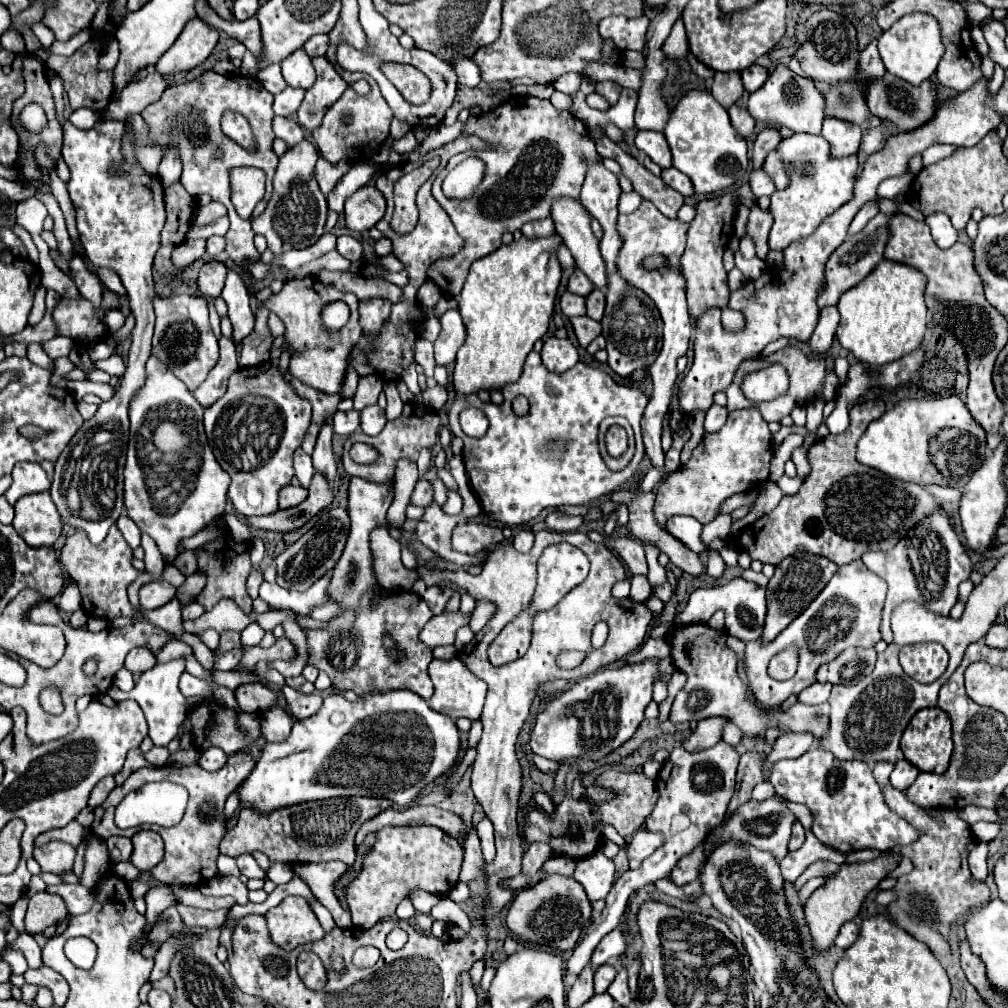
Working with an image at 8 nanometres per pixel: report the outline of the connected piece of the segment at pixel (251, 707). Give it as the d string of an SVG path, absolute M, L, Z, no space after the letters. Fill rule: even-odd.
M244 684L236 688L236 700L242 708L242 712L256 714L266 712L270 708L278 706L278 692L270 690L264 684Z

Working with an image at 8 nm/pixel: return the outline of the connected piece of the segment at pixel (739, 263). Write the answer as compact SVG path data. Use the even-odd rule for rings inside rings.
M736 250L736 268L740 268L740 272L744 274L746 280L754 280L756 276L760 276L760 272L766 270L766 262L762 262L762 260L746 260Z

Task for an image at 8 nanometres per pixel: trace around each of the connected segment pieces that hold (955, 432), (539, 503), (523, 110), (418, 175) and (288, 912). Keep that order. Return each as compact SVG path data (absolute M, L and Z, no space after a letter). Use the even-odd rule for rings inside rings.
M958 396L898 402L892 410L870 422L868 430L858 440L856 450L860 464L876 468L892 478L952 488L964 486L986 454L986 432L972 420Z
M530 352L520 380L500 388L500 392L504 396L500 406L482 402L476 394L470 394L458 396L448 412L450 430L464 440L462 456L474 494L480 504L484 504L482 512L490 520L504 526L520 526L526 524L530 516L536 518L544 508L588 504L620 490L638 472L638 464L644 458L640 420L648 402L638 386L620 386L600 368L582 362L564 374L554 374L542 364L538 352ZM516 396L528 398L528 414L514 414L512 400ZM468 406L480 408L490 420L490 428L482 438L466 436L458 424L460 410ZM606 416L624 416L634 428L634 462L620 472L612 472L598 450L598 426Z
M528 96L508 98L504 104L490 112L484 112L482 116L470 116L463 134L474 134L486 140L490 144L490 150L464 152L450 158L448 166L436 178L434 196L448 212L466 244L458 254L437 260L427 271L427 279L435 283L444 295L454 298L460 296L470 264L494 252L500 246L504 232L516 232L528 220L548 218L554 196L578 198L584 182L584 158L600 158L582 122L578 122L568 110L556 110L550 100ZM466 156L478 156L480 160L484 160L484 180L468 200L450 200L442 192L442 180L454 166L466 160Z
M434 156L432 160L424 162L420 168L408 172L404 178L400 178L396 182L394 188L394 202L396 202L396 210L392 216L392 230L396 234L408 234L414 230L416 226L416 192L420 188L422 182L426 182L426 178L432 176L434 168L440 166L440 160Z
M288 896L288 898L284 898L276 908L268 910L266 922L268 922L268 930L270 930L272 940L276 944L280 944L284 950L294 950L296 946L320 940L320 936L326 934L322 930L320 922L316 920L316 914L312 912L312 908L308 906L308 902L302 896Z

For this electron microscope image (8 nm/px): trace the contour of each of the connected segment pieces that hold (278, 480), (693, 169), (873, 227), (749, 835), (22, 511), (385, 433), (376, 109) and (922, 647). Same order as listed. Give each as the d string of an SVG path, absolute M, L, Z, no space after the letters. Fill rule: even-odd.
M278 360L264 362L256 368L240 368L230 376L230 384L226 394L204 410L204 428L212 452L218 464L230 474L232 484L228 496L242 516L262 516L274 514L278 510L278 492L288 486L294 478L292 468L292 454L302 444L304 434L310 426L312 406L308 400L300 398L292 384L282 376L278 368Z
M688 92L672 110L664 136L672 150L674 168L692 180L698 194L722 194L748 174L748 144L730 124L726 108L720 106L710 92Z
M876 214L858 234L848 236L830 256L828 264L826 264L826 290L820 294L818 298L818 306L826 308L826 306L836 306L840 296L856 286L860 280L864 280L874 268L876 264L884 258L884 246L888 240L888 218L886 214Z
M772 796L768 800L762 802L746 802L738 808L738 812L734 812L724 824L720 824L718 828L712 830L712 834L708 836L708 842L726 842L726 840L740 840L740 842L750 842L752 846L760 848L760 850L770 850L778 860L782 860L786 856L786 844L788 844L788 836L790 830L794 826L794 822L798 822L798 816L786 808L786 800L782 796Z
M48 492L20 498L12 526L28 546L52 546L62 534L60 514Z
M406 404L404 406L404 412L400 418L396 420L390 420L386 422L384 430L378 434L378 436L364 436L362 432L356 432L352 434L346 444L344 444L344 454L342 454L342 462L344 462L344 468L350 476L360 476L364 480L370 480L370 482L388 482L390 478L394 478L394 468L396 468L396 462L400 458L408 458L408 460L418 460L418 452L420 448L432 448L436 438L438 438L438 426L440 426L440 418L436 412L430 412L426 408L420 408L418 404ZM354 442L364 442L364 444L370 444L372 448L378 450L378 464L356 464L348 450Z
M370 78L370 94L362 96L356 94L352 88L348 88L326 112L322 124L318 128L312 130L312 138L314 144L320 152L322 158L326 158L330 164L338 164L340 160L368 160L372 158L372 153L379 151L380 146L386 142L388 134L390 134L390 122L392 122L392 110L388 108L384 96L380 94L378 84ZM344 112L352 112L352 124L340 124L340 116L344 116Z
M939 643L910 644L900 650L900 664L904 672L920 682L938 680L948 662L948 652Z

